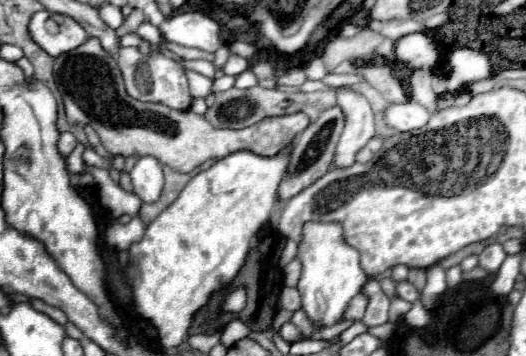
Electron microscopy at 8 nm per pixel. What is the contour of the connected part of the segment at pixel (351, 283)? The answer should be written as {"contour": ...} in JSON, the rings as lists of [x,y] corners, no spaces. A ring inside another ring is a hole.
{"contour":[[[305,222],[297,256],[303,266],[297,284],[303,298],[303,310],[319,324],[333,326],[341,320],[351,298],[359,294],[369,280],[359,266],[359,252],[343,240],[343,228],[339,222]]]}

